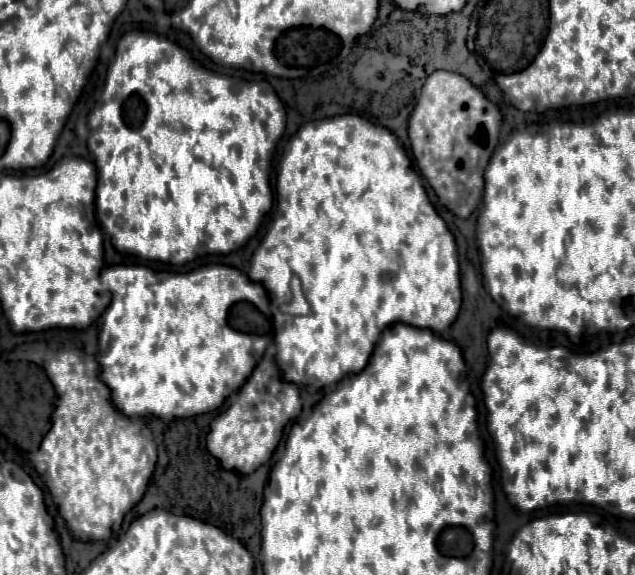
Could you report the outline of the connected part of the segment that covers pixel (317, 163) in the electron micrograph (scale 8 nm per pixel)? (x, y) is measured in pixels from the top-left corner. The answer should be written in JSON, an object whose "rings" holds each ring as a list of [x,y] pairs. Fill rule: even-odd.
{"rings":[[[339,115],[339,117],[329,117],[323,121],[311,121],[309,125],[303,125],[297,135],[291,139],[281,167],[279,167],[279,177],[277,177],[277,215],[273,219],[273,225],[269,227],[265,235],[265,239],[261,241],[261,245],[257,247],[253,259],[251,259],[251,269],[249,269],[249,279],[251,281],[259,281],[265,285],[269,299],[271,299],[271,311],[273,311],[273,319],[275,319],[275,329],[277,329],[277,337],[275,337],[275,345],[277,345],[277,363],[279,369],[283,371],[283,379],[297,383],[297,385],[305,385],[309,391],[317,391],[323,389],[325,385],[337,383],[343,375],[347,375],[349,371],[363,371],[363,367],[367,365],[367,359],[383,331],[383,327],[401,321],[401,323],[409,323],[413,327],[421,327],[421,329],[431,329],[435,333],[443,333],[447,323],[451,325],[457,319],[459,307],[461,307],[461,281],[459,281],[459,255],[457,255],[457,245],[453,239],[453,233],[447,229],[447,223],[441,221],[441,215],[435,211],[433,203],[429,201],[429,195],[421,183],[421,175],[413,169],[411,159],[407,157],[405,149],[401,147],[399,139],[387,129],[387,127],[379,127],[369,123],[367,119],[359,117],[359,115]],[[291,277],[299,277],[301,285],[303,285],[303,293],[309,304],[310,312],[305,315],[289,315],[285,317],[285,313],[279,311],[279,305],[289,303],[291,301],[291,289],[289,289],[289,281]]]}

